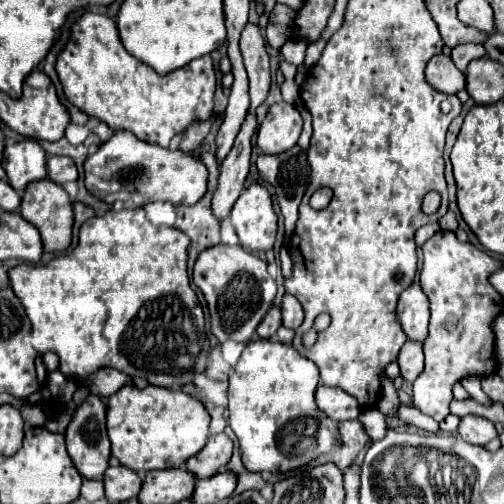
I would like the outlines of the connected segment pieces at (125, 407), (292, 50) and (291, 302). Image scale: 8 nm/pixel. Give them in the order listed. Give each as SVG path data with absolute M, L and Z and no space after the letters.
M126 384L106 400L106 430L112 442L112 456L138 474L184 466L188 458L206 446L208 424L210 414L202 402L182 390L160 386L138 390Z
M290 38L282 48L282 56L286 62L294 64L294 66L300 66L304 62L304 52L308 48L308 42L306 40L300 40L300 38Z
M286 294L282 300L282 320L284 320L284 326L292 330L296 330L304 320L304 310L292 294Z

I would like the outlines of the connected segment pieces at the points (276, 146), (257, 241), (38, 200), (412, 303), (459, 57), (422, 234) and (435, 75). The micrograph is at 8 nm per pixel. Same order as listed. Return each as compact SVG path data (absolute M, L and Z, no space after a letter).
M290 102L270 106L258 128L258 148L262 154L280 154L296 146L302 132L302 116Z
M252 184L246 188L230 212L230 222L236 228L242 248L250 252L270 250L276 240L278 216L266 186Z
M50 178L28 184L20 204L20 214L40 230L46 252L62 252L72 244L72 224L74 224L72 200L68 192L60 184L52 182Z
M414 282L410 288L400 294L398 300L398 322L412 342L424 342L428 336L428 298L424 296L418 282Z
M462 44L462 46L456 46L456 66L466 72L466 66L468 62L476 60L476 58L484 58L486 56L486 50L482 44Z
M436 222L436 224L428 224L428 226L422 226L418 232L416 232L416 244L418 246L422 246L430 236L434 236L436 232L440 230L440 224Z
M438 54L428 62L426 80L442 94L458 94L466 86L464 74L454 66L452 58L446 54Z

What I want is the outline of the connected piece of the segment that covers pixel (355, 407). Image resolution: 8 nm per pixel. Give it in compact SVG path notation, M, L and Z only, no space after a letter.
M320 384L316 390L316 404L322 412L326 412L332 420L352 420L360 414L360 404L354 396L348 396L348 392L332 386Z

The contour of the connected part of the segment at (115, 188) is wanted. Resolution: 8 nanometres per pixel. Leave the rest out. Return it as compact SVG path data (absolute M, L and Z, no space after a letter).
M124 130L114 132L114 136L108 142L104 142L96 154L88 156L88 160L84 162L84 172L86 172L86 180L84 180L86 188L90 192L92 192L92 188L98 190L98 194L94 194L94 196L108 204L112 204L116 200L122 200L122 202L130 200L130 202L134 202L134 206L144 206L148 202L162 200L162 202L172 202L176 206L180 206L180 204L192 206L208 190L208 170L196 154L162 148L158 144L148 144L148 142L138 140L132 132L124 132Z

